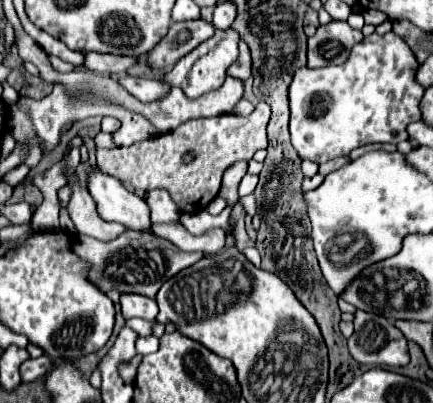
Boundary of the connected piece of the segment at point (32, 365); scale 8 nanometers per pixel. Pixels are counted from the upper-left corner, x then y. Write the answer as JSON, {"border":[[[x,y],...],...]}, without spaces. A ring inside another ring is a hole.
{"border":[[[41,355],[37,359],[27,359],[23,365],[21,365],[21,377],[23,381],[35,381],[37,377],[43,377],[51,367],[51,359],[47,355]]]}

